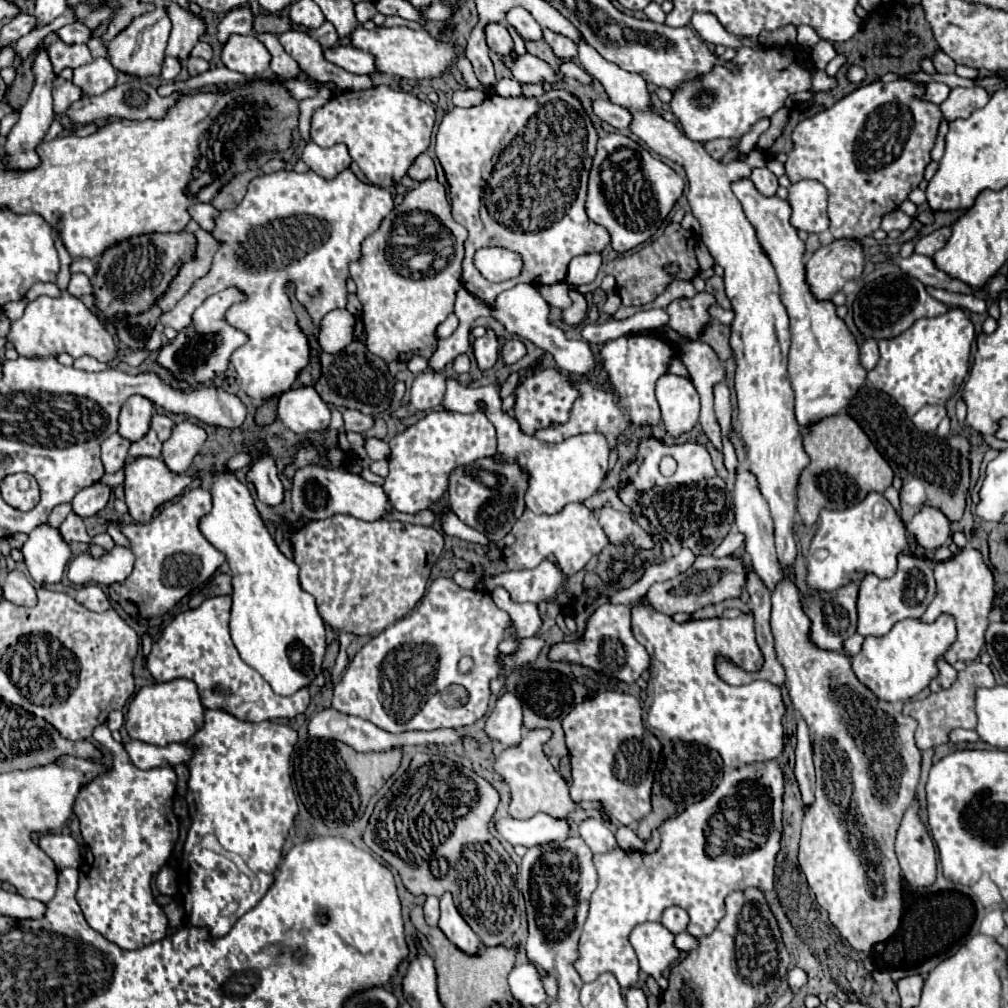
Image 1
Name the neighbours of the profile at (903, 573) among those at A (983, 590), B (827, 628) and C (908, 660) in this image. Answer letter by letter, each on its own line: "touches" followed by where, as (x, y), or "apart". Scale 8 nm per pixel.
A: touches (933, 597)
B: touches (856, 606)
C: touches (892, 626)

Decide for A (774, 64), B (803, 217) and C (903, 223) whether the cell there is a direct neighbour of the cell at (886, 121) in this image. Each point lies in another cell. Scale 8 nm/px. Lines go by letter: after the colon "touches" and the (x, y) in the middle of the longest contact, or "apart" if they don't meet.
A: apart
B: touches (827, 194)
C: touches (885, 214)

